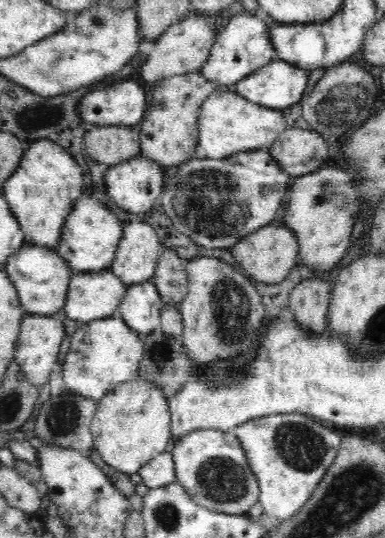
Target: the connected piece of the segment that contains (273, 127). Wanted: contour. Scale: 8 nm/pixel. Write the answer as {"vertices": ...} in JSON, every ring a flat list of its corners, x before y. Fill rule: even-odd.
{"vertices":[[213,90,203,102,199,112,199,143,194,155,197,159,220,159,235,153,244,153,245,151,269,150,277,141,279,133,287,128,288,122,278,109,262,107,235,93,233,90,226,92]]}

